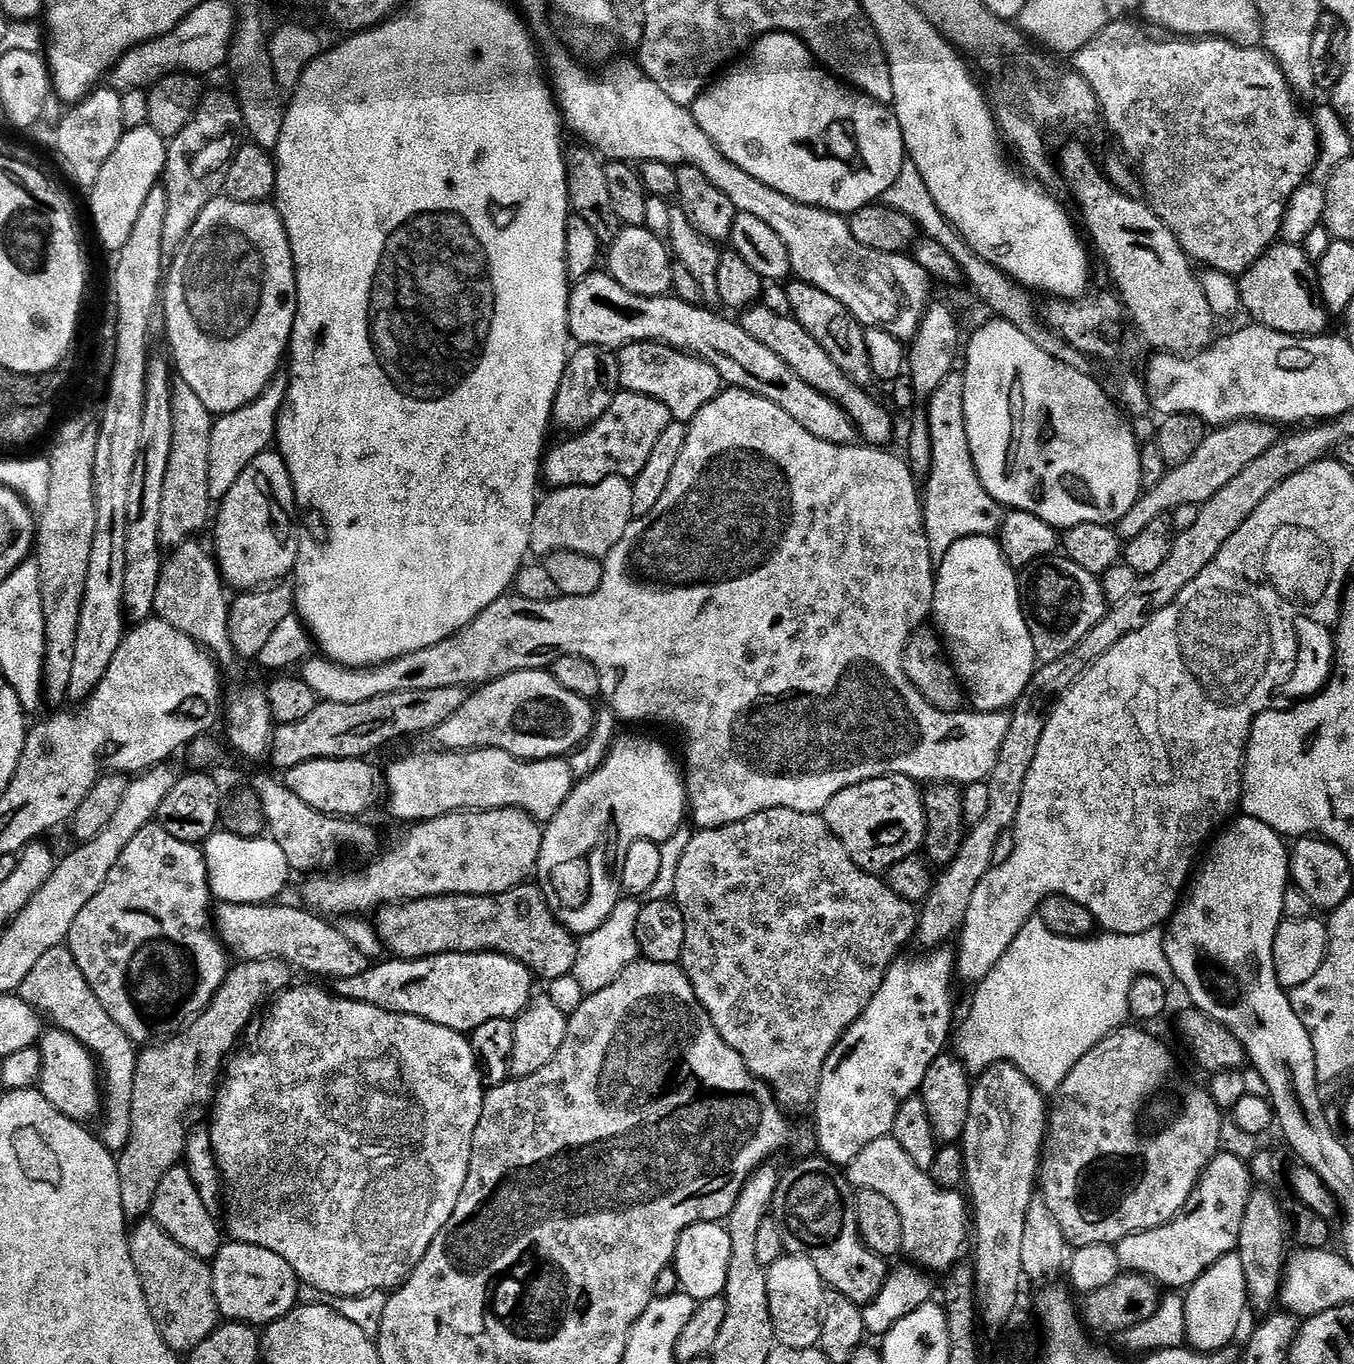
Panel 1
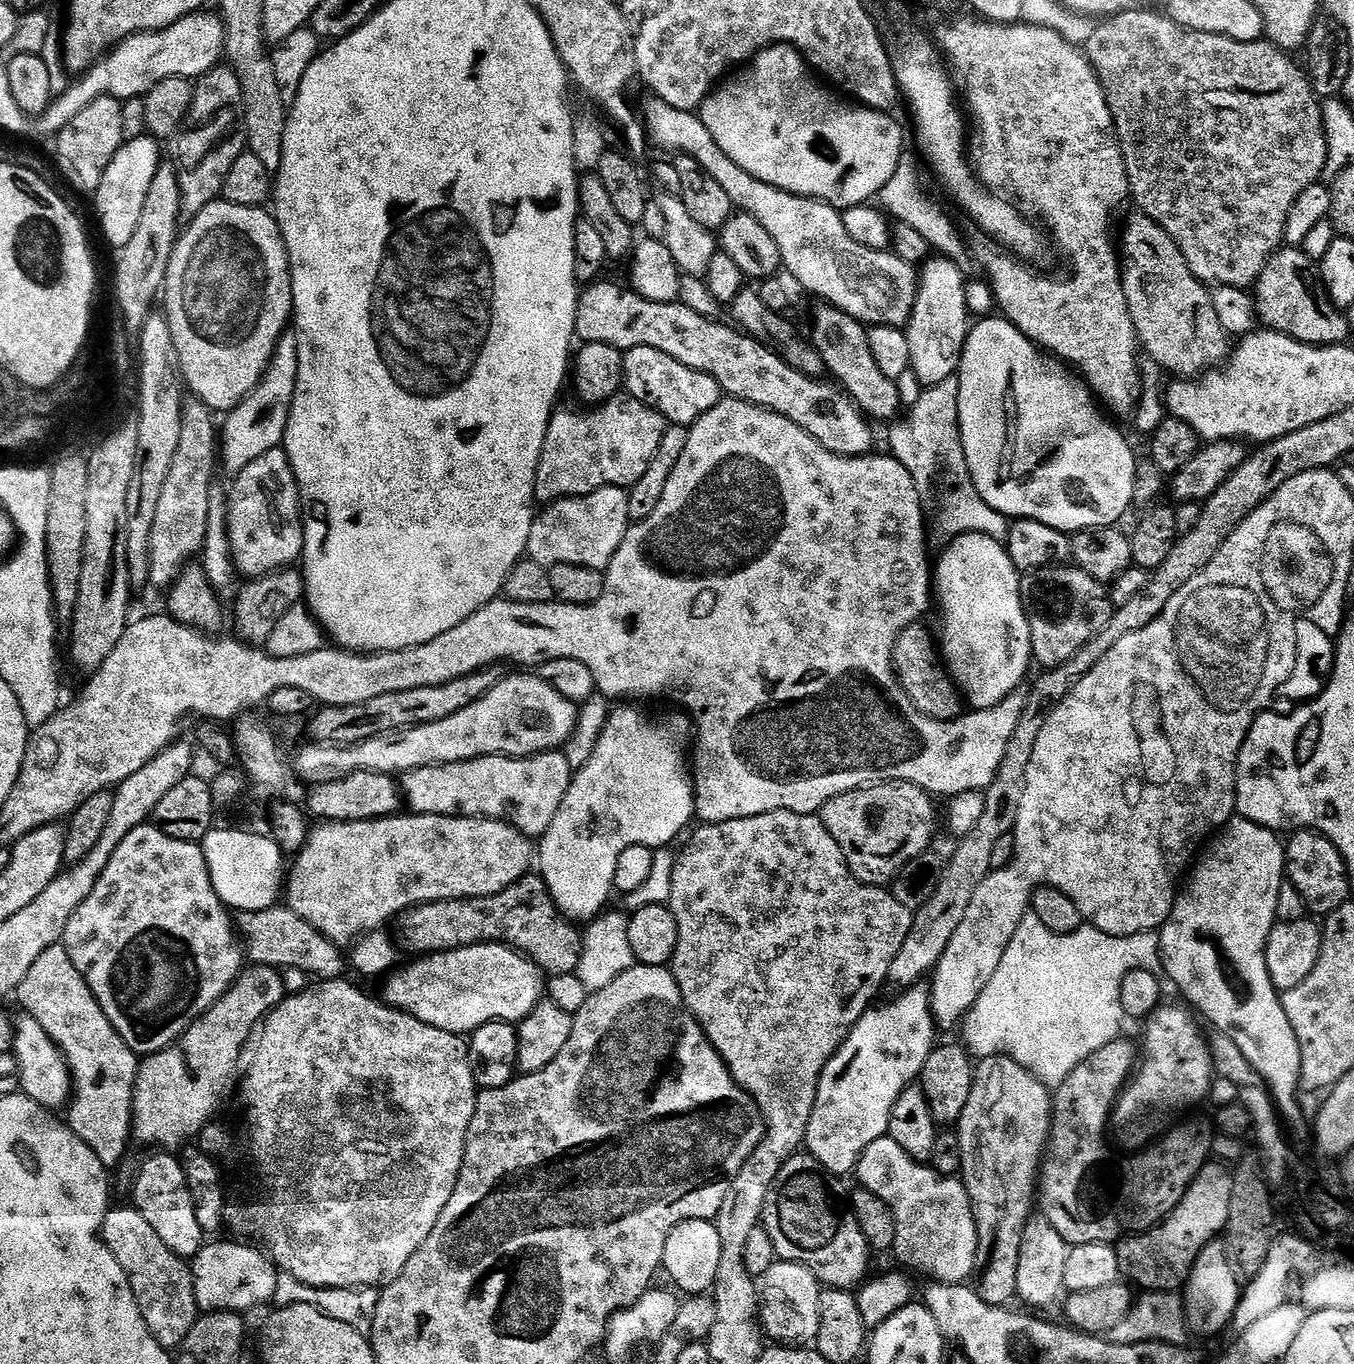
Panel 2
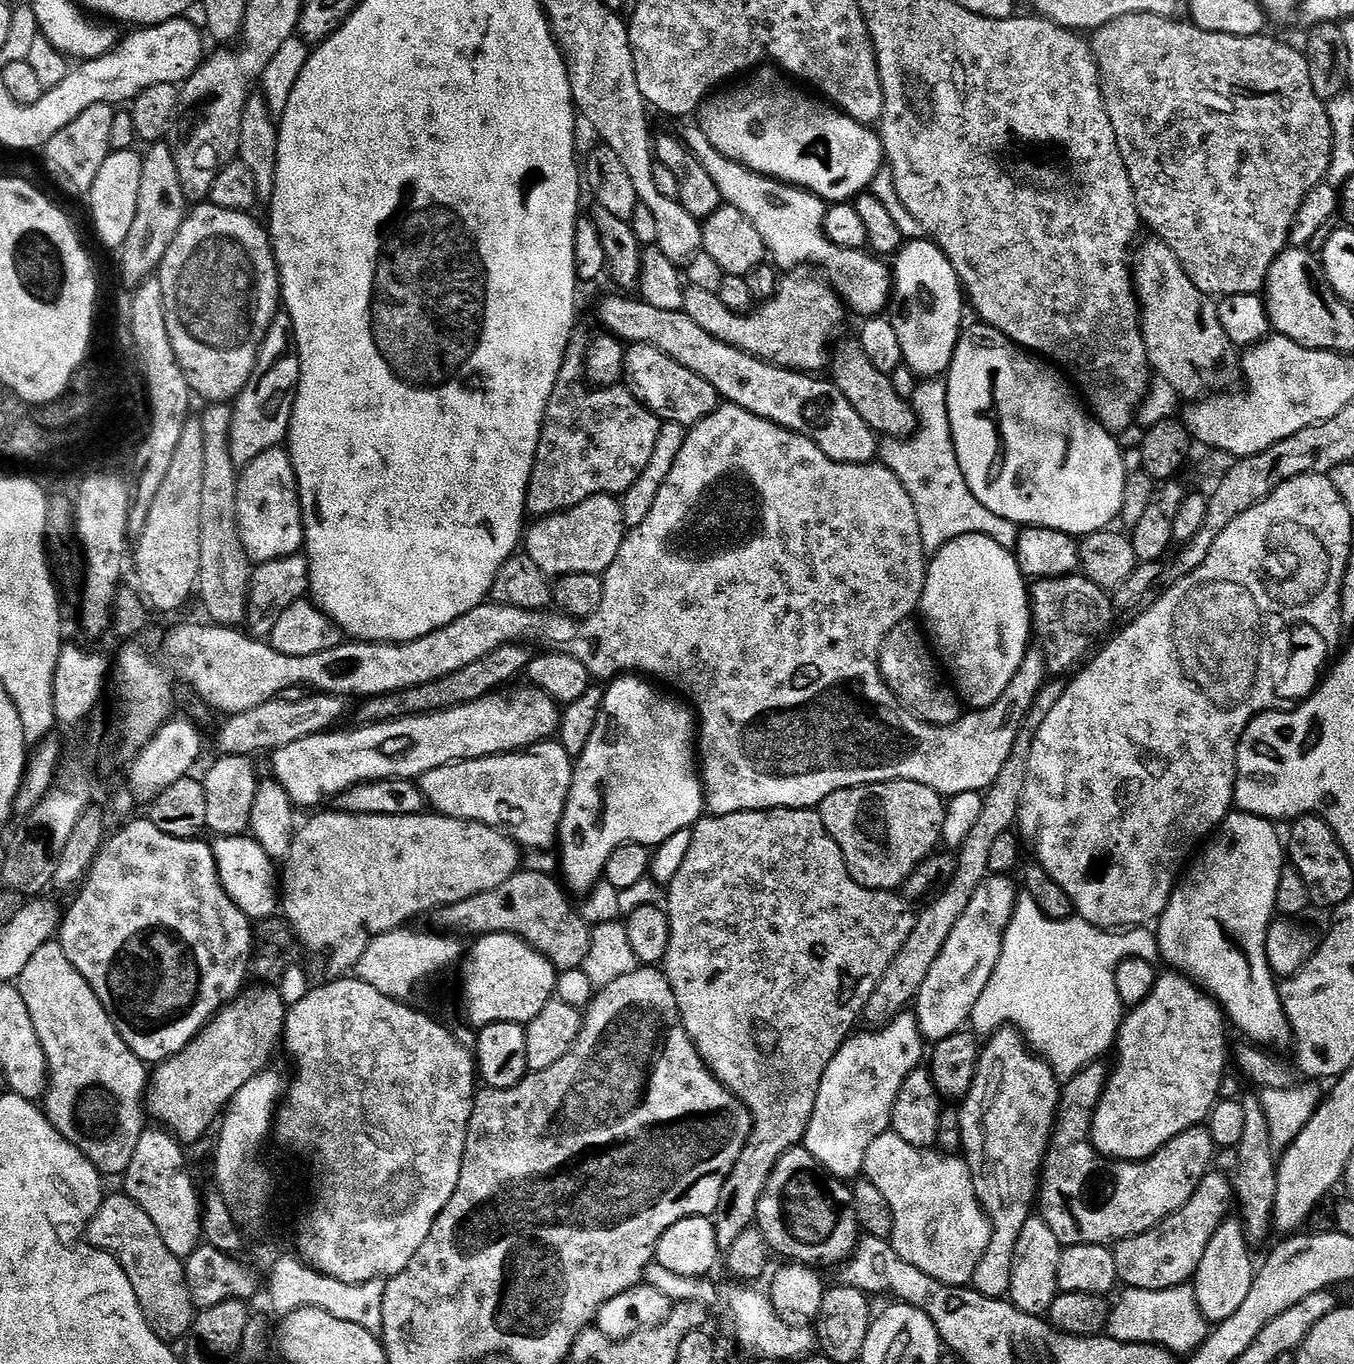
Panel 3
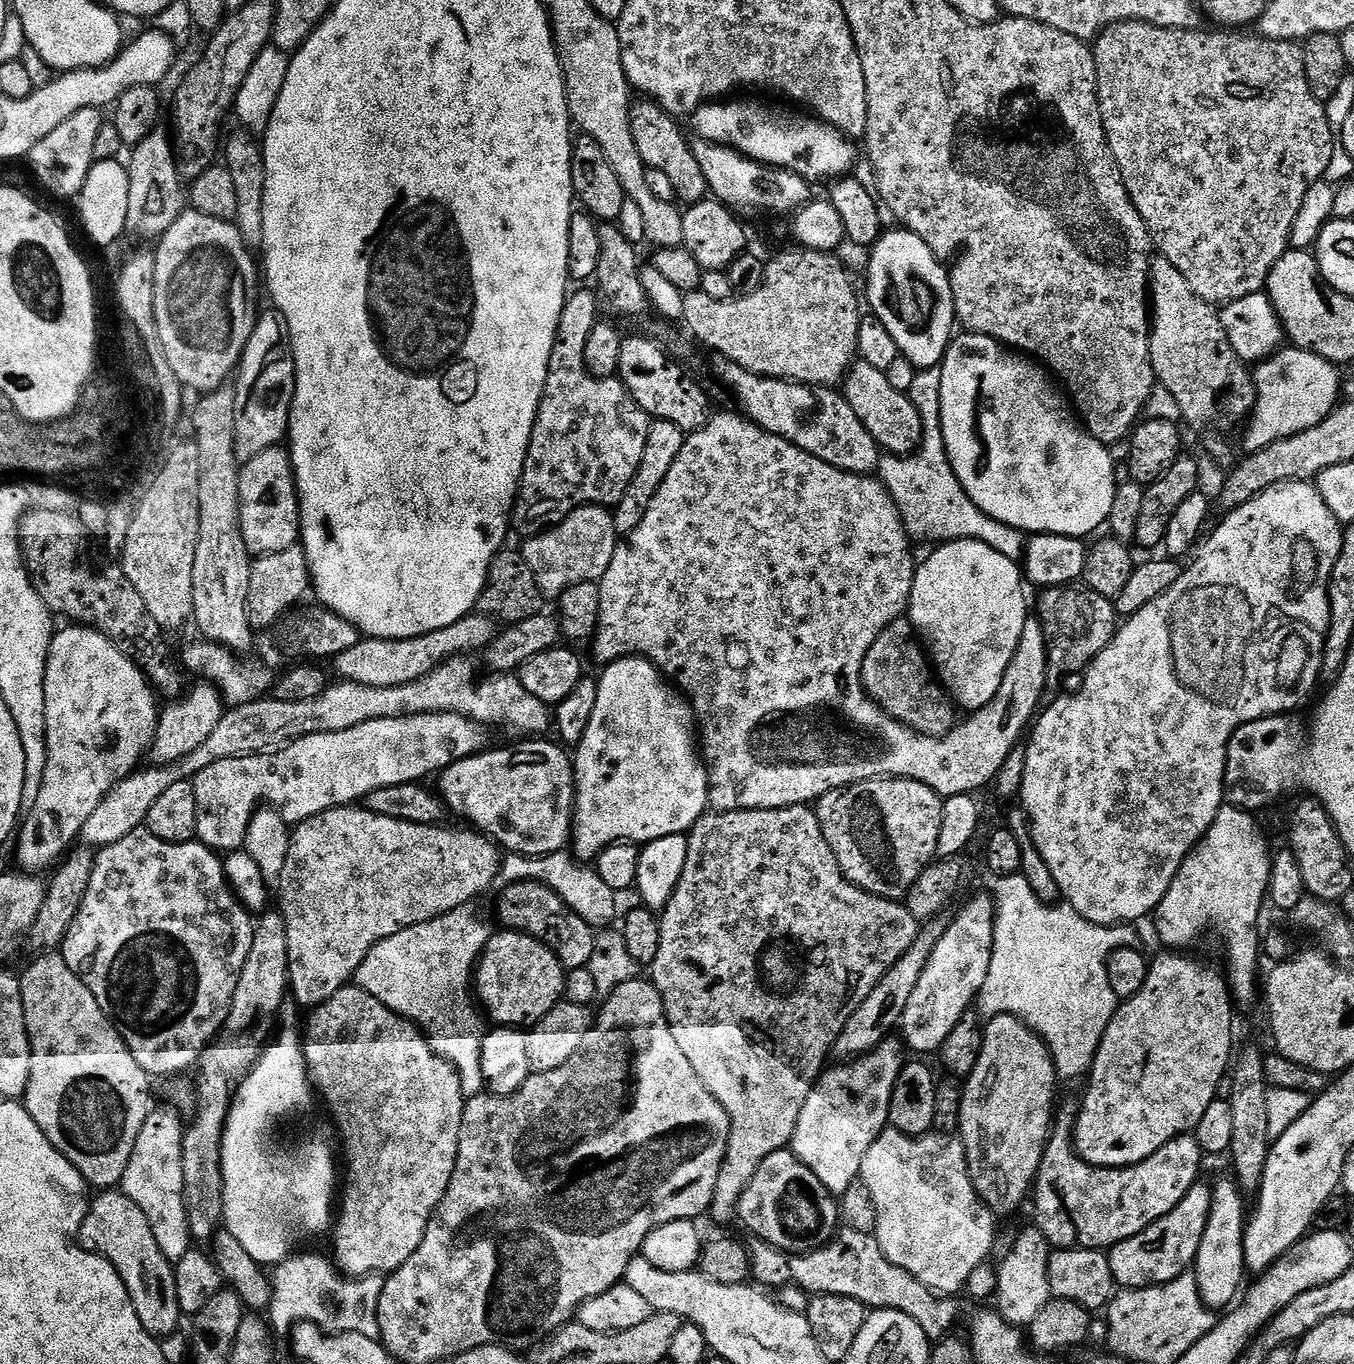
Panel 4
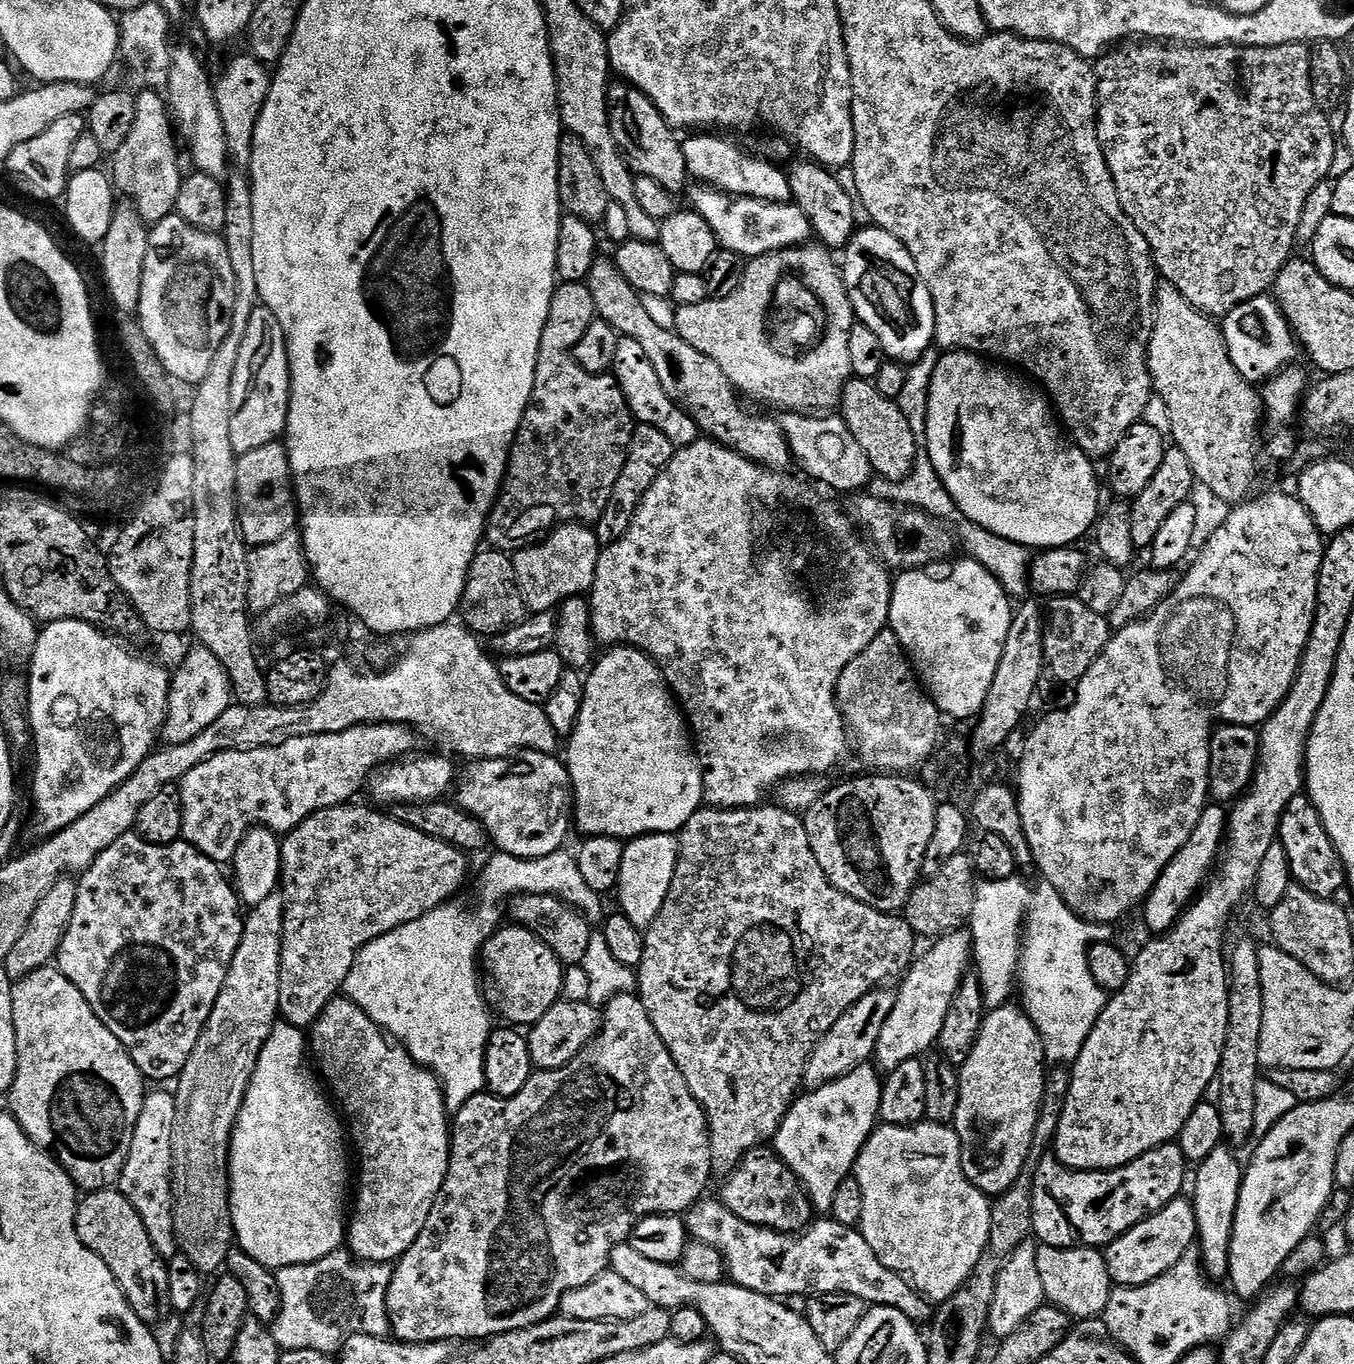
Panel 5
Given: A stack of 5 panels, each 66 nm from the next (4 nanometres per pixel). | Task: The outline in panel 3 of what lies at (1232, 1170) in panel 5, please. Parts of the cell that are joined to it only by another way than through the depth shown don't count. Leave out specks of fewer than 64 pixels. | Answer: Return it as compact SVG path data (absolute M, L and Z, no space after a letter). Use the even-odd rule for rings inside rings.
M1229 1218L1218 1226L1218 1230L1214 1230L1214 1238L1210 1238L1206 1254L1194 1277L1196 1301L1209 1325L1215 1326L1238 1314L1242 1302L1246 1302L1246 1294L1250 1294L1254 1275L1250 1253L1252 1252L1239 1219Z

